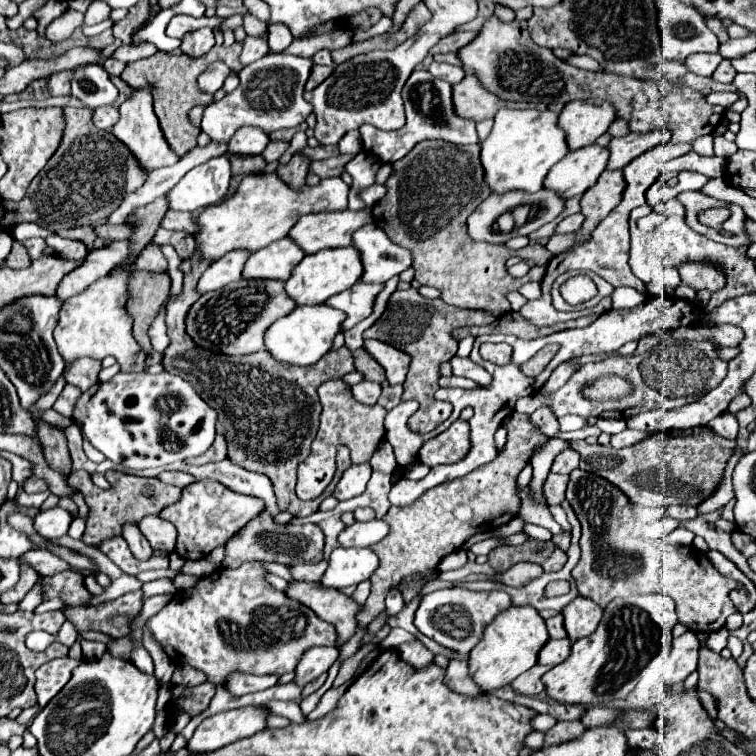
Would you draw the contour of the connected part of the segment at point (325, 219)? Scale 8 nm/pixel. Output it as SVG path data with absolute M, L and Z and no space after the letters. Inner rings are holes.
M371 208L361 212L331 212L331 214L305 214L297 220L289 238L305 252L313 254L325 248L345 248L351 246L351 234L359 226L367 224L371 218Z

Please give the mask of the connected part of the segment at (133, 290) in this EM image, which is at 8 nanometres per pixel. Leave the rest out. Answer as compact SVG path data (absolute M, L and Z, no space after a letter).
M131 264L133 270L133 280L129 282L129 304L127 310L133 316L133 336L141 344L141 348L149 354L149 358L155 354L149 338L147 338L147 328L157 316L157 310L165 302L171 290L171 278L167 274L149 274L149 272L139 272Z

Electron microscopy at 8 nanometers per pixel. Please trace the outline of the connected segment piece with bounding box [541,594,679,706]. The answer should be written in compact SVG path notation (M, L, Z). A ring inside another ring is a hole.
M647 594L615 598L603 612L597 632L573 642L565 662L543 674L549 698L561 704L609 704L627 698L635 688L639 672L659 654L671 652L671 630L677 624L675 602L669 596Z

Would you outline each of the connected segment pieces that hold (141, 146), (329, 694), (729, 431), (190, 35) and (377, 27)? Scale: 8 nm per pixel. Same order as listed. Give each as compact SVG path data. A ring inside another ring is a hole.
M147 88L143 90L135 90L133 98L123 102L119 106L119 112L121 112L121 118L119 122L113 126L111 134L121 140L137 158L137 162L141 162L141 168L145 172L153 172L157 168L163 168L163 166L173 166L173 162L179 162L181 156L177 156L173 152L173 148L169 146L169 142L165 142L165 136L163 136L163 130L159 126L159 118L155 116L155 110L153 110L153 98L151 98L151 92Z
M343 684L343 686L339 686L339 688L331 688L331 690L327 690L327 692L323 694L323 698L319 700L317 708L315 708L311 714L307 714L305 720L307 720L307 722L313 722L313 720L323 718L327 712L335 710L337 704L339 704L339 700L341 700L341 696L345 694L347 688L349 688L349 684Z
M725 412L725 414L719 414L717 418L713 418L713 422L707 424L711 430L715 430L719 436L723 438L735 438L737 436L737 430L739 430L739 422L737 418L731 414L731 412Z
M199 28L195 32L187 32L183 36L183 44L181 44L181 50L189 56L203 56L207 54L215 44L215 38L213 38L213 30L211 28Z
M383 16L379 20L379 22L372 26L371 28L355 33L352 40L361 41L366 40L367 38L372 38L373 36L387 33L392 26L393 26L392 18Z

